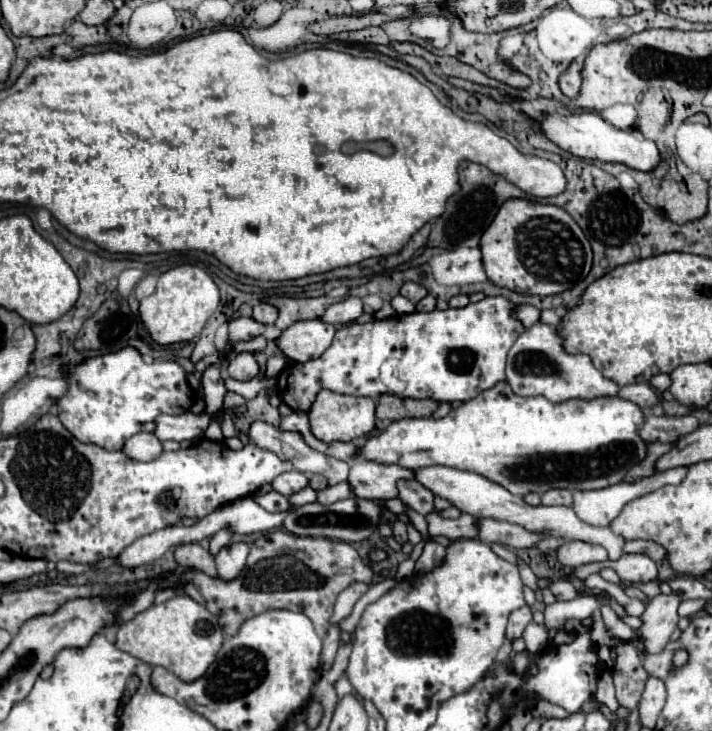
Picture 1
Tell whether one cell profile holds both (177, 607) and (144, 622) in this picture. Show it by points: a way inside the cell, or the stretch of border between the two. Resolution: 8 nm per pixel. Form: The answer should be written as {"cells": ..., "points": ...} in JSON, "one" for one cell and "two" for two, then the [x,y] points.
{"cells":"one","points":[[163,616]]}

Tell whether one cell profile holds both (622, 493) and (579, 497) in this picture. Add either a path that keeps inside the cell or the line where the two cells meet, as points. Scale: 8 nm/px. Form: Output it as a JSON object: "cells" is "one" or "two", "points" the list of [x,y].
{"cells":"one","points":[[600,500]]}

